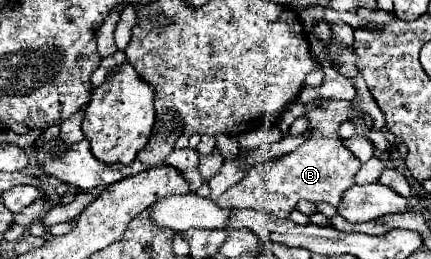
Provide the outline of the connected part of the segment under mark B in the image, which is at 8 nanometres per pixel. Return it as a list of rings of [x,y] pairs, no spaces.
[[[322,100],[322,104],[304,114],[308,118],[310,138],[298,146],[294,152],[284,154],[272,162],[252,166],[246,176],[230,186],[216,204],[222,208],[258,208],[262,212],[272,212],[280,218],[288,218],[300,198],[308,202],[328,202],[338,206],[342,200],[342,192],[354,184],[354,176],[360,168],[360,160],[342,144],[338,134],[340,124],[346,120],[354,120],[358,110],[354,102],[346,100]]]

